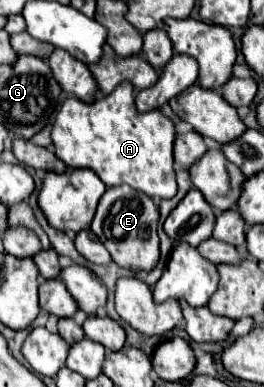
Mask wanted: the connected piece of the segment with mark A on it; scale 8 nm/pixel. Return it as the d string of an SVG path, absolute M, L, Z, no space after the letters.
M130 82L118 84L108 96L92 104L82 104L74 96L66 98L52 126L54 152L66 166L90 168L108 188L128 184L154 200L176 196L172 170L174 134L174 124L160 110L136 110Z

